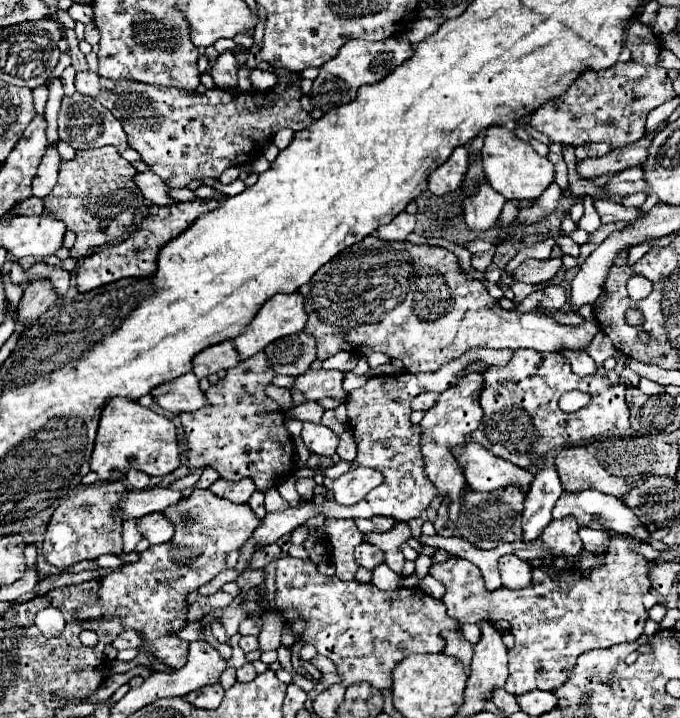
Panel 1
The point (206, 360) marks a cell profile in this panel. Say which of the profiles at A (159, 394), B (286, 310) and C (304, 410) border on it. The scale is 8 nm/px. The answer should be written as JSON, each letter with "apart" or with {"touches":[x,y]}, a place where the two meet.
{"A":{"touches":[195,375]},"B":{"touches":[236,351]},"C":"apart"}

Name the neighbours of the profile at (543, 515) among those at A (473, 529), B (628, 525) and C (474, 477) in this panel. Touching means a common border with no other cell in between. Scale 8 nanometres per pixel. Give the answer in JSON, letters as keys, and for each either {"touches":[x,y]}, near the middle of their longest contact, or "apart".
{"A":{"touches":[521,517]},"B":{"touches":[554,504]},"C":{"touches":[529,483]}}

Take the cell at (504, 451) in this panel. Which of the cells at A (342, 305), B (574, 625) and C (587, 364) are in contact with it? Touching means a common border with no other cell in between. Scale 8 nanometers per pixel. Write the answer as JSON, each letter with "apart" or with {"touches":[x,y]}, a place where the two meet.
{"A":{"touches":[535,350]},"B":"apart","C":{"touches":[572,368]}}

